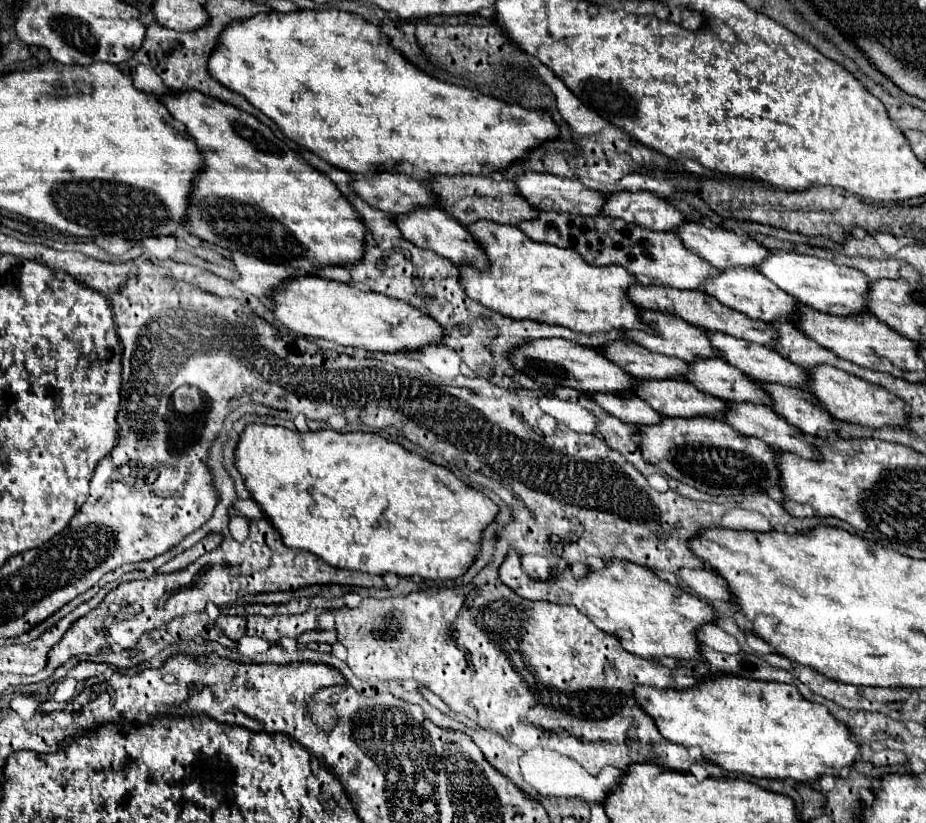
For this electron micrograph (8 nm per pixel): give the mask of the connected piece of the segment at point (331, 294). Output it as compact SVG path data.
M297 276L289 280L285 286L275 290L273 300L275 300L277 320L281 320L289 330L309 338L325 338L339 346L365 348L371 352L411 352L427 346L439 346L441 340L445 338L445 330L443 326L439 326L439 322L435 322L435 318L431 318L429 314L421 312L419 308L407 302L401 302L397 298L389 298L377 292L363 292L355 286L341 284L335 280L325 280L319 276Z

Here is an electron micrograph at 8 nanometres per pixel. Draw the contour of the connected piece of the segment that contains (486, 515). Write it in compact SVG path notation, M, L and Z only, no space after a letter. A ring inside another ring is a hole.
M249 424L239 438L239 444L235 450L235 462L237 462L239 472L245 478L245 486L249 488L253 500L257 504L261 504L263 512L269 516L275 530L281 534L285 546L313 552L319 558L323 558L327 564L337 566L337 568L347 568L347 570L359 570L359 572L369 572L369 574L393 572L397 576L419 576L423 580L457 580L467 572L467 568L473 566L473 562L481 550L481 544L479 544L481 534L499 514L499 506L493 500L489 500L483 492L467 486L449 468L439 466L439 464L435 464L415 452L405 450L401 444L385 440L379 434L371 434L371 432L339 434L335 430L319 430L319 432L299 434L293 430L281 428L281 426Z

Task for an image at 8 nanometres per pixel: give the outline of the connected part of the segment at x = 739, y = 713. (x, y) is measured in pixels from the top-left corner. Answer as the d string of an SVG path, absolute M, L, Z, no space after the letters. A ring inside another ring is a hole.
M717 674L705 678L703 684L687 690L655 690L651 686L641 686L635 690L635 698L643 706L643 710L655 720L659 732L667 740L685 748L699 746L709 762L725 770L743 772L755 778L789 778L795 782L809 782L825 774L839 776L841 770L845 766L853 766L861 754L861 746L851 740L849 726L833 718L827 706L805 700L801 692L791 684L749 680L733 674Z

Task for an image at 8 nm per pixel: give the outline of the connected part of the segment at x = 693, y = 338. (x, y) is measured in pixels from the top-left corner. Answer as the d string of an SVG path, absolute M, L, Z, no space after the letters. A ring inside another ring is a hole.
M643 310L641 318L647 320L647 324L649 324L657 334L647 334L647 332L643 332L643 330L631 330L631 332L625 332L625 334L627 334L627 338L631 338L633 342L645 346L645 348L651 350L651 352L675 356L675 358L681 358L681 360L685 360L685 362L693 362L695 358L713 358L713 356L717 358L717 356L719 356L719 352L711 346L705 328L693 326L693 324L685 322L685 320L679 318L679 316L661 314L661 312L653 312L653 310Z

